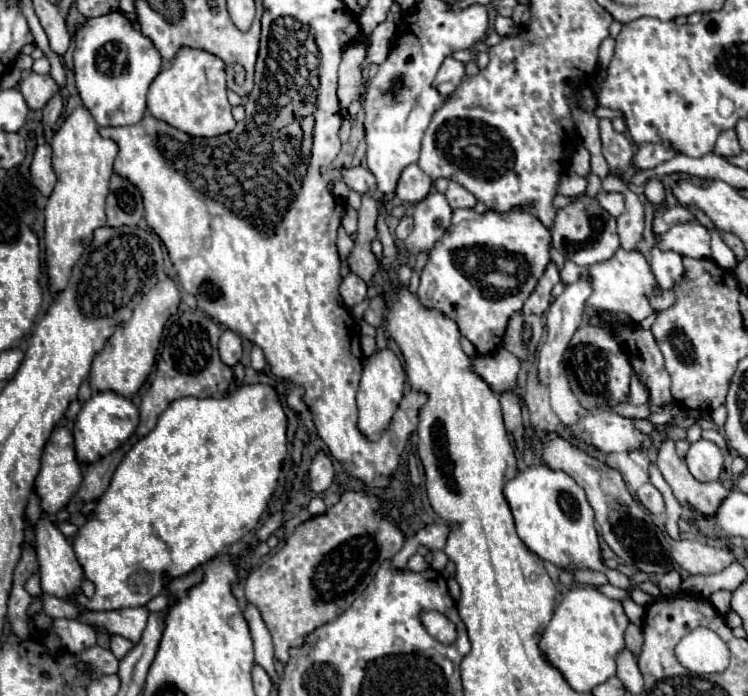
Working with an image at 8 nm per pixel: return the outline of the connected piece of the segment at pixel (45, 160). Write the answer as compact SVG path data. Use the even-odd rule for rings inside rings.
M42 144L34 152L34 160L30 166L32 174L32 184L44 194L50 196L56 184L56 172L52 168L52 148L48 144Z

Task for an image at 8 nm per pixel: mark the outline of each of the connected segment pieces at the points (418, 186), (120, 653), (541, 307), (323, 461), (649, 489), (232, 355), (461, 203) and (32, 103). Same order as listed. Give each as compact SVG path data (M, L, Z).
M410 164L408 168L404 168L404 172L402 172L400 180L398 180L396 196L402 202L418 204L420 200L424 200L428 196L430 188L432 188L430 176L426 176L426 172L422 172L418 168L418 164Z
M114 636L114 638L112 638L110 650L114 652L116 658L124 658L132 648L134 648L134 644L130 644L130 640L126 640L126 638L122 638L122 636Z
M550 264L550 266L546 268L544 276L540 278L536 290L532 292L532 296L530 296L530 298L526 300L526 304L524 304L526 316L530 316L530 314L544 314L544 312L548 310L550 298L552 298L552 288L554 288L554 284L556 284L558 280L560 280L560 274L558 274L556 266Z
M318 452L310 464L310 488L312 488L312 492L322 494L332 484L332 480L334 480L332 460L324 452Z
M650 482L648 484L644 484L644 486L640 486L638 490L636 490L636 494L638 494L638 498L640 498L640 502L652 512L652 514L662 514L664 512L664 498L662 498L662 494L660 494L660 490L656 488L656 486L652 486Z
M224 330L224 334L220 336L220 342L218 342L218 348L220 348L222 362L228 364L228 366L234 366L242 356L240 336L236 332L232 332L232 330Z
M458 182L448 184L446 198L452 208L472 208L476 204L476 198L466 188L462 188L462 184L458 184Z
M30 72L30 76L20 82L20 92L28 102L28 108L34 112L42 110L48 104L50 96L56 96L58 90L60 86L52 76L40 76L36 72Z

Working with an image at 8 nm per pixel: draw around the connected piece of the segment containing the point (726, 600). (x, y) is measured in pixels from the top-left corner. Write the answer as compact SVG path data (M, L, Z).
M718 590L718 592L714 592L714 594L708 598L708 602L712 602L712 606L714 606L722 616L732 610L732 608L730 608L730 590Z

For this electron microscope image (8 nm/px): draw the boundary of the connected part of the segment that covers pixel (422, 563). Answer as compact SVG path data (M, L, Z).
M416 553L413 555L407 563L406 569L412 570L413 572L422 572L429 568L428 562L426 562L425 558Z

